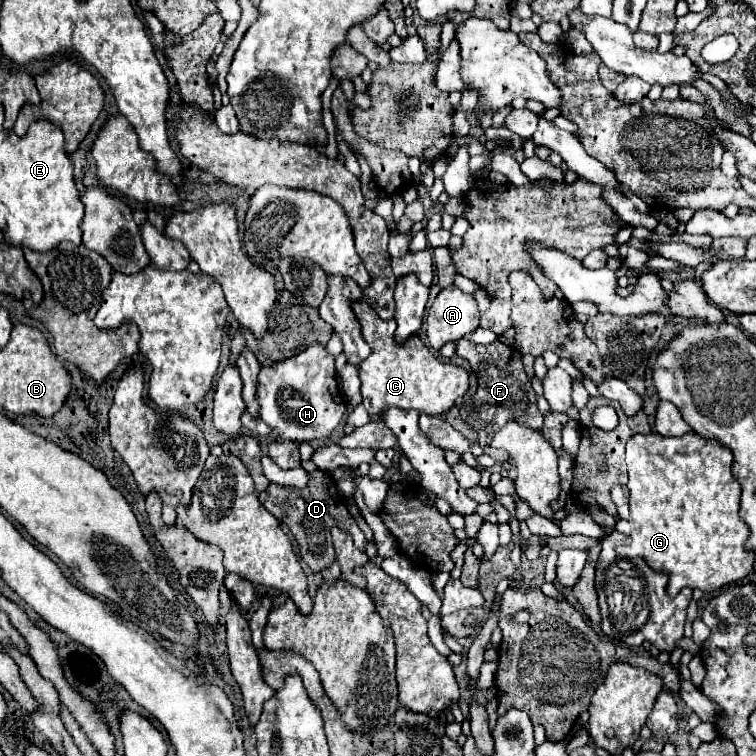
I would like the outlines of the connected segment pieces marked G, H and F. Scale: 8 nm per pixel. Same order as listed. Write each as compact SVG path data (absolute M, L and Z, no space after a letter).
M658 433L634 435L626 443L628 465L628 489L632 543L630 557L642 557L652 571L668 575L666 593L678 595L680 589L700 589L712 593L738 579L744 579L754 565L754 553L744 549L744 541L750 535L746 523L738 517L740 485L730 473L732 453L720 443L702 439L696 433L682 437L662 437Z
M314 343L294 359L262 367L258 375L256 397L260 403L262 421L270 425L282 439L296 443L330 439L332 431L338 427L346 411L344 397L334 373L334 359L324 351L324 345L318 343Z
M460 339L456 343L456 355L466 359L478 377L478 391L472 397L472 405L462 405L462 411L460 411L462 419L472 429L484 431L488 433L488 437L492 437L508 421L516 421L516 423L522 423L524 427L542 431L544 417L538 411L536 393L532 389L532 383L524 373L520 351L516 351L514 347L510 349L498 339L488 345L476 345L468 339Z

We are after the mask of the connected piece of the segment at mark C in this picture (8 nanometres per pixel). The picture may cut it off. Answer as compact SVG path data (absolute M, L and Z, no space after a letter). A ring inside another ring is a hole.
M356 301L352 309L362 325L362 335L372 349L372 355L360 365L364 397L362 405L372 419L380 417L382 411L390 407L398 407L404 411L416 409L426 415L442 415L454 405L458 397L468 391L468 373L458 365L442 363L438 357L434 357L418 335L412 335L404 345L398 345L394 340L394 319L382 321L372 311L372 307L368 307L366 301Z

